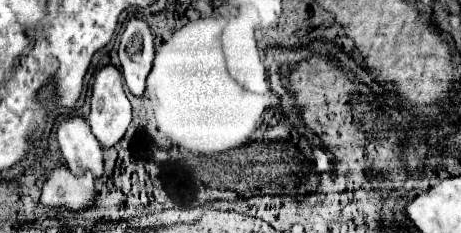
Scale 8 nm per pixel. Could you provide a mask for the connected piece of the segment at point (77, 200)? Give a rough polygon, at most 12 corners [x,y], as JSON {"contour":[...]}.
{"contour":[[49,173],[39,203],[77,215],[93,207],[93,177]]}

